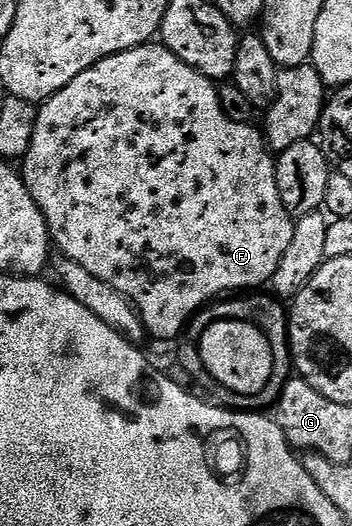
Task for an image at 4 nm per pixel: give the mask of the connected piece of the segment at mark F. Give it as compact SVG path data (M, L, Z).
M149 42L141 48L119 52L90 66L90 70L78 74L74 82L58 90L58 94L43 101L36 113L34 138L30 142L30 150L22 158L23 164L24 184L46 218L51 243L60 247L57 249L63 256L78 262L78 266L90 270L94 278L102 278L106 286L125 296L139 312L147 335L152 338L176 340L184 323L217 298L256 290L259 284L267 285L274 270L278 270L278 262L282 262L282 254L286 254L286 246L290 246L290 238L294 238L296 220L286 206L282 206L276 181L276 162L263 131L252 124L230 122L230 118L222 114L217 85L198 74L198 70L186 66L186 62L170 54L170 50L159 42Z

